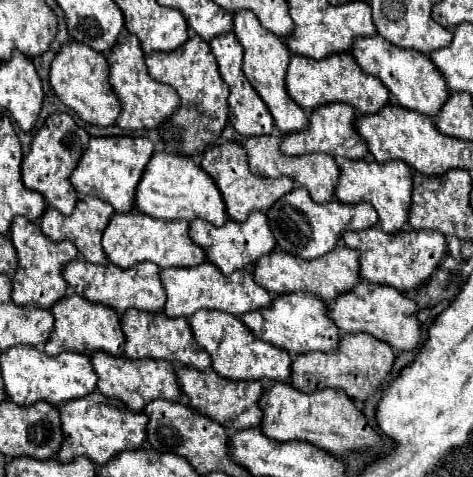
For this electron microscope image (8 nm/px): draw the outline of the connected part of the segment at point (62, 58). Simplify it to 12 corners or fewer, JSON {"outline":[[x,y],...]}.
{"outline":[[81,42],[61,48],[49,82],[81,120],[113,126],[121,102],[107,58]]}

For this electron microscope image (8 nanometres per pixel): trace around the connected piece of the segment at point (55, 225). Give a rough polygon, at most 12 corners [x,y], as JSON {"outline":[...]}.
{"outline":[[85,196],[69,216],[47,208],[41,230],[71,240],[93,264],[109,264],[101,246],[115,210]]}

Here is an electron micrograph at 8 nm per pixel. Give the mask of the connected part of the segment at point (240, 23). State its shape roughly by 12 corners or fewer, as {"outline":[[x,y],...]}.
{"outline":[[249,10],[233,14],[243,72],[285,134],[309,114],[285,88],[291,52]]}

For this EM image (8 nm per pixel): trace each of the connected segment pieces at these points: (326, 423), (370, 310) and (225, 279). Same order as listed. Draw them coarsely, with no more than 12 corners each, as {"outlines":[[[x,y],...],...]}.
{"outlines":[[[343,388],[263,392],[261,428],[335,456],[383,444]],[[369,284],[329,304],[343,334],[371,334],[395,352],[421,344],[417,304]],[[213,262],[167,268],[165,314],[221,310],[241,318],[273,296],[253,270],[225,276]]]}

